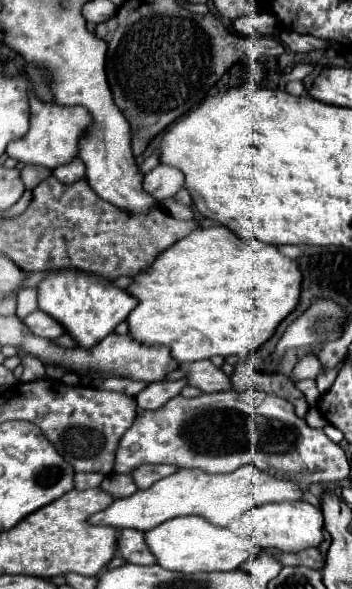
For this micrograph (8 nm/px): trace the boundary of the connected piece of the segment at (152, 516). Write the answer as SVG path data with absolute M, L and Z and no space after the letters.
M252 463L246 467L240 467L232 473L224 475L208 475L198 469L180 469L178 473L164 477L156 481L152 487L144 491L136 491L130 497L116 499L110 507L104 511L94 513L88 523L90 525L110 525L114 529L136 529L136 531L148 531L156 525L180 517L180 515L200 515L208 519L214 525L226 527L232 519L236 519L240 513L266 503L280 503L280 501L298 501L302 497L302 489L284 479L270 477L262 473Z

